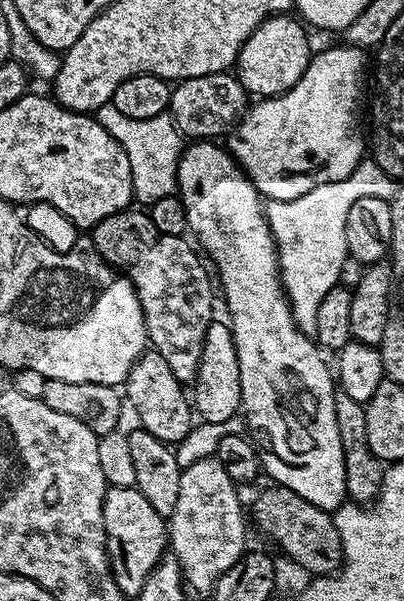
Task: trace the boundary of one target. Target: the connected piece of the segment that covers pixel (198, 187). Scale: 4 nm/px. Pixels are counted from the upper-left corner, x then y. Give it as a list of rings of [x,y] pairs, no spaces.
[[[197,139],[192,142],[193,145],[184,150],[181,154],[181,161],[179,164],[177,164],[177,187],[176,192],[179,194],[181,202],[183,203],[183,207],[185,208],[185,214],[187,215],[187,223],[189,224],[188,232],[190,234],[194,233],[195,236],[197,236],[196,244],[200,246],[200,248],[203,250],[205,248],[204,256],[208,258],[208,260],[211,262],[213,260],[212,268],[215,270],[217,268],[217,273],[219,276],[221,276],[221,285],[219,281],[219,289],[221,292],[221,289],[223,292],[225,292],[225,305],[227,308],[229,308],[229,317],[227,317],[228,324],[232,328],[233,333],[233,339],[234,339],[234,345],[237,348],[238,353],[238,363],[239,363],[239,379],[242,381],[242,389],[241,389],[241,409],[243,410],[243,421],[244,424],[247,426],[247,433],[248,436],[251,438],[254,445],[257,446],[260,455],[261,455],[261,463],[263,466],[263,473],[264,476],[267,478],[270,477],[268,480],[270,482],[276,483],[278,485],[282,485],[283,487],[287,487],[291,491],[295,491],[295,495],[303,495],[303,499],[307,499],[307,503],[315,503],[315,507],[319,507],[320,509],[328,509],[330,511],[336,511],[338,507],[341,505],[346,504],[347,501],[347,471],[345,470],[345,460],[343,459],[343,443],[339,439],[339,423],[335,423],[335,377],[334,374],[331,372],[331,365],[329,362],[329,365],[327,362],[324,361],[321,356],[323,356],[322,350],[319,348],[316,340],[310,334],[308,333],[302,333],[301,328],[297,326],[295,323],[295,319],[293,318],[293,312],[291,311],[291,307],[289,306],[289,298],[285,296],[285,287],[281,284],[281,264],[277,262],[277,244],[273,241],[273,232],[269,230],[269,224],[267,223],[267,219],[265,218],[265,211],[263,208],[263,198],[260,193],[257,192],[257,189],[255,186],[253,186],[253,182],[249,180],[248,177],[245,176],[244,173],[241,172],[241,166],[237,164],[236,161],[233,159],[233,154],[229,152],[228,148],[222,147],[221,149],[219,146],[217,146],[217,143],[214,143],[212,140],[209,139]]]

